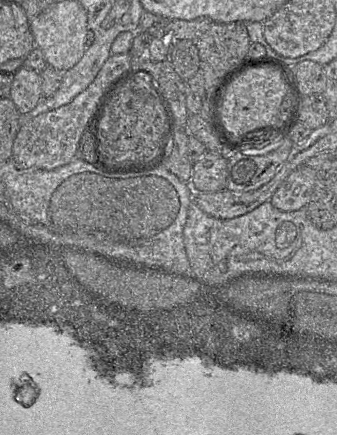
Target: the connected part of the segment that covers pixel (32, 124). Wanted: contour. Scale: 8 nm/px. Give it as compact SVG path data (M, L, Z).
M128 52L111 54L105 61L95 79L70 103L57 109L39 114L19 128L14 140L12 158L22 168L52 170L73 160L83 133L89 127L89 121L95 106L106 87L123 71L131 66Z

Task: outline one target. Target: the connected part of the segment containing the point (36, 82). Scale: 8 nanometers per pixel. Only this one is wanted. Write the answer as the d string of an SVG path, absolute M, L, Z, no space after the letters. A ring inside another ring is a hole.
M24 65L13 73L12 76L13 80L9 97L16 105L20 114L28 113L43 98L41 75Z

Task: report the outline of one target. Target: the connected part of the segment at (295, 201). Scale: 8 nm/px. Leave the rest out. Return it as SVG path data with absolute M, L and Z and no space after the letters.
M306 164L292 171L270 198L271 204L281 211L305 208L314 190L318 172Z

